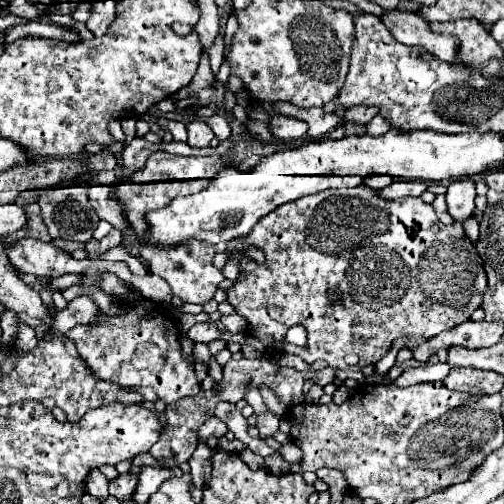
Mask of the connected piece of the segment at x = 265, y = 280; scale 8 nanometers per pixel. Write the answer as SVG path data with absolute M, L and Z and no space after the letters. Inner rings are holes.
M353 187L353 189L325 189L317 195L309 195L305 199L297 199L297 203L285 203L285 207L277 207L277 211L273 211L273 215L265 215L265 219L261 219L261 223L257 223L257 227L253 227L253 231L249 235L245 235L245 239L239 239L239 249L247 249L247 247L259 247L265 253L265 263L257 265L255 261L247 259L243 255L243 259L239 261L239 277L235 281L233 287L229 287L227 293L227 301L235 307L235 313L243 315L249 323L249 333L255 335L265 349L271 353L275 351L275 345L283 345L283 351L287 353L295 353L301 359L305 359L307 363L313 363L317 359L325 359L331 367L335 369L343 369L343 371L361 371L367 365L375 365L377 361L381 361L381 357L391 349L393 341L397 341L399 337L407 335L407 349L415 349L417 345L421 345L423 341L437 337L439 333L467 321L473 311L481 305L483 293L487 289L487 277L485 277L485 269L481 263L481 257L475 251L475 245L469 241L469 237L465 235L465 229L461 223L453 223L453 225L443 225L437 215L435 209L425 203L419 197L401 197L397 201L387 201L383 197L379 197L375 191L369 191L369 187ZM291 325L303 325L307 329L307 345L305 347L295 347L295 345L287 345L285 343L285 333Z

